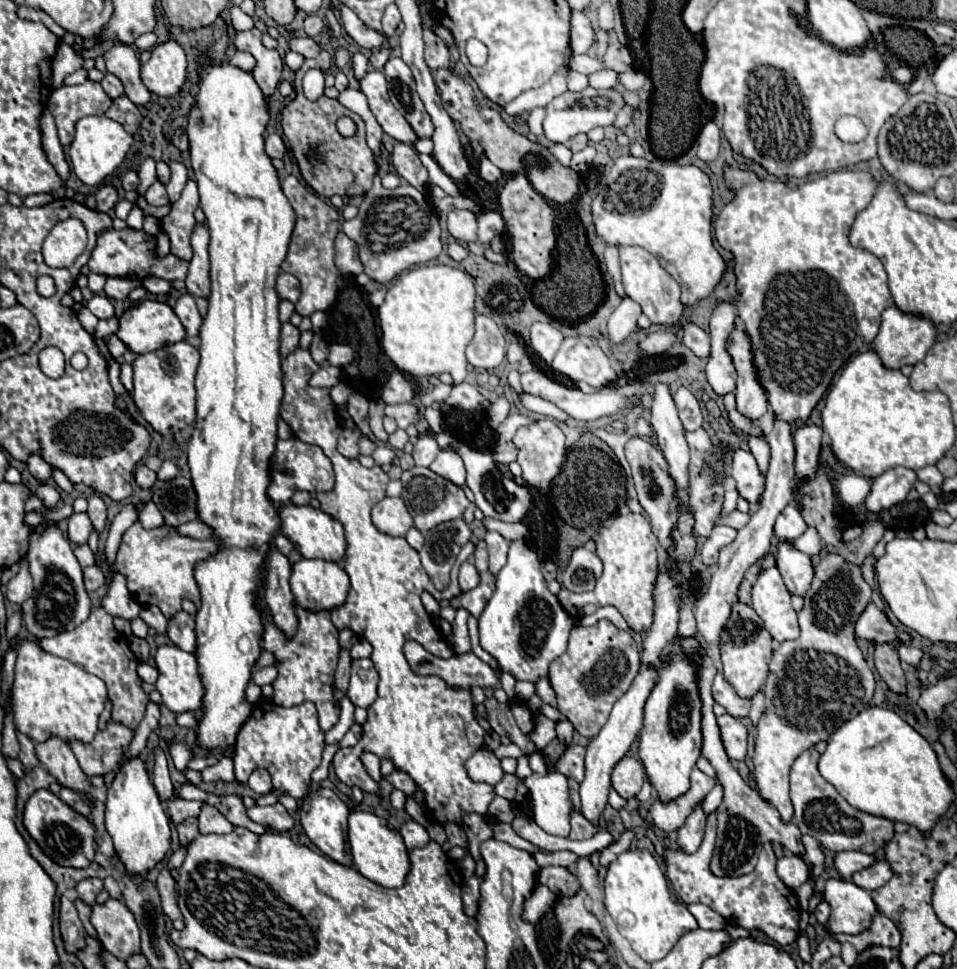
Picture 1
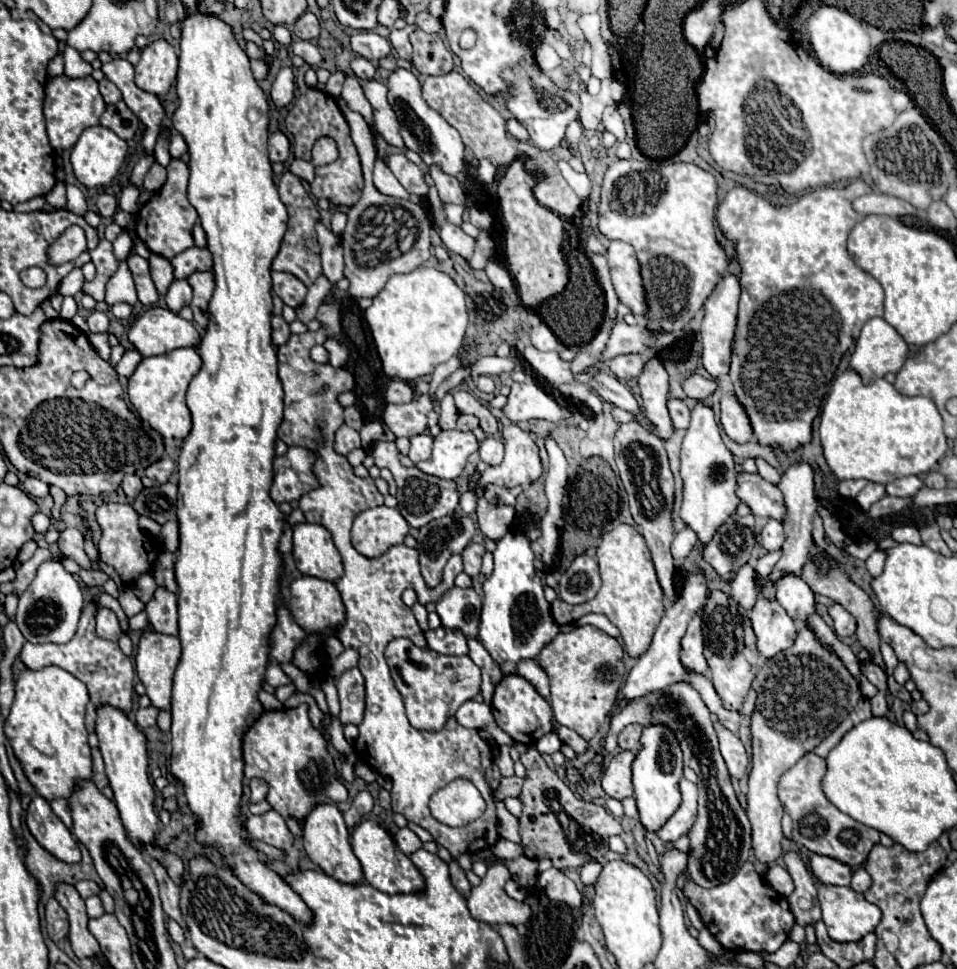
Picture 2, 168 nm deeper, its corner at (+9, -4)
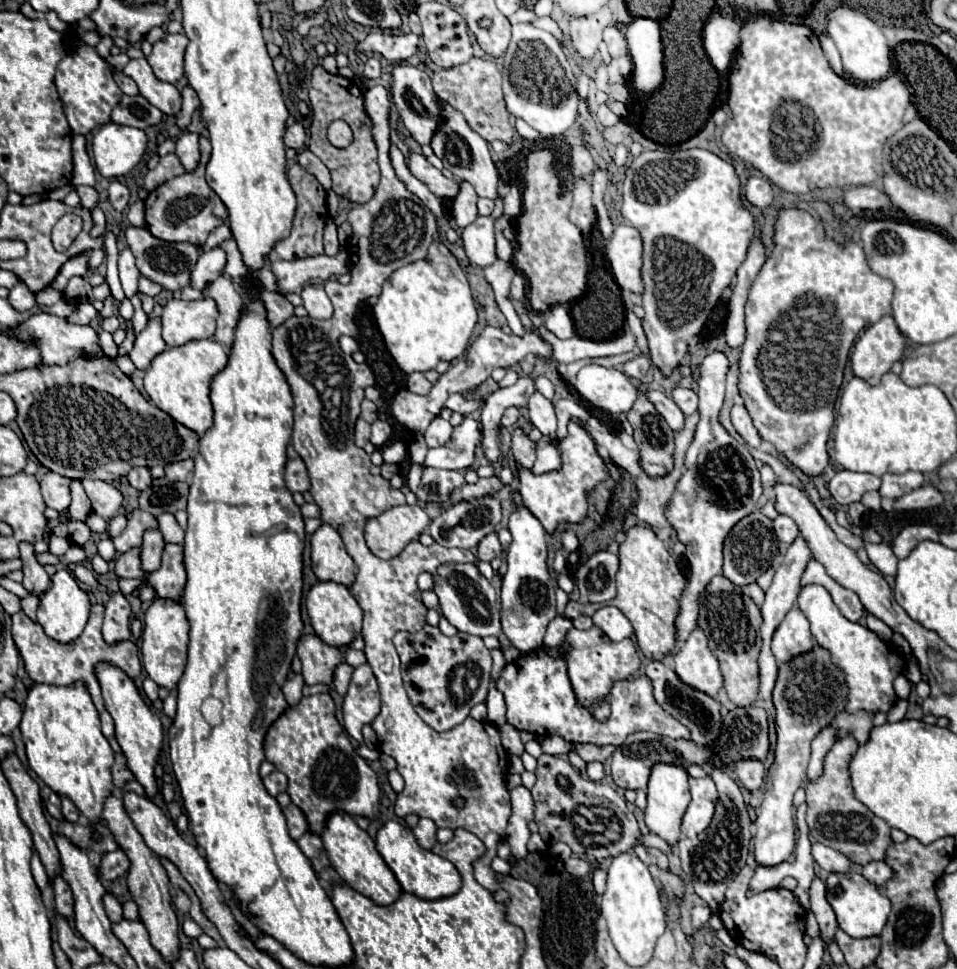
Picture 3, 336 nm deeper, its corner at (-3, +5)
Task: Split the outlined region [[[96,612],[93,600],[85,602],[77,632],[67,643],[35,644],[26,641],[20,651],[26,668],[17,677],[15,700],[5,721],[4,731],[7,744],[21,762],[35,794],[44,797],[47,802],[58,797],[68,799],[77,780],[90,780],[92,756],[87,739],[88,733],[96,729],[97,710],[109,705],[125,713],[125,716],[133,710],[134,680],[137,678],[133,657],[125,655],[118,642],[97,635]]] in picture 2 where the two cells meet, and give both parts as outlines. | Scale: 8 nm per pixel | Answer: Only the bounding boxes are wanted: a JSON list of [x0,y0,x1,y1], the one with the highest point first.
[[20,600,137,732],[5,665,92,802]]

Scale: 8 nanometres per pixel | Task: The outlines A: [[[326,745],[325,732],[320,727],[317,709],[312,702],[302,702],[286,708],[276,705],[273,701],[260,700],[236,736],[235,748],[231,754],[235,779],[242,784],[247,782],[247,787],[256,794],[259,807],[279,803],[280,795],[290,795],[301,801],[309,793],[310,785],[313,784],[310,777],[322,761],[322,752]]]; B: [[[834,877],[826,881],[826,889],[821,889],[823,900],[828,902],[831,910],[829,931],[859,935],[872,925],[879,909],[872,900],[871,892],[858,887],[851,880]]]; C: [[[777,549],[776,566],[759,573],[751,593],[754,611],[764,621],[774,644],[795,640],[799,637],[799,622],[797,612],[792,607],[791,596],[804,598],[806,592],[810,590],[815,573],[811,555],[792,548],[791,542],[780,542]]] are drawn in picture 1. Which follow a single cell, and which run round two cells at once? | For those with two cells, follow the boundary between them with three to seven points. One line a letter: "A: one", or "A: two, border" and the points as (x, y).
A: two, border (247, 782), (249, 775), (256, 768), (263, 768), (269, 774), (271, 789), (257, 797)
B: one
C: two, border (775, 566), (783, 581), (791, 595)

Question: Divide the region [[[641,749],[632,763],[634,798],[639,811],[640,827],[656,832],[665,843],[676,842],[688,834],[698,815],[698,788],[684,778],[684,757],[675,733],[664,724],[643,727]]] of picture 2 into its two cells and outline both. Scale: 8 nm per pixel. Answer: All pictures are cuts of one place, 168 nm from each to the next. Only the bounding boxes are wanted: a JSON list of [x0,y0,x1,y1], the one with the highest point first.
[[632,725,684,832],[656,779,698,843]]

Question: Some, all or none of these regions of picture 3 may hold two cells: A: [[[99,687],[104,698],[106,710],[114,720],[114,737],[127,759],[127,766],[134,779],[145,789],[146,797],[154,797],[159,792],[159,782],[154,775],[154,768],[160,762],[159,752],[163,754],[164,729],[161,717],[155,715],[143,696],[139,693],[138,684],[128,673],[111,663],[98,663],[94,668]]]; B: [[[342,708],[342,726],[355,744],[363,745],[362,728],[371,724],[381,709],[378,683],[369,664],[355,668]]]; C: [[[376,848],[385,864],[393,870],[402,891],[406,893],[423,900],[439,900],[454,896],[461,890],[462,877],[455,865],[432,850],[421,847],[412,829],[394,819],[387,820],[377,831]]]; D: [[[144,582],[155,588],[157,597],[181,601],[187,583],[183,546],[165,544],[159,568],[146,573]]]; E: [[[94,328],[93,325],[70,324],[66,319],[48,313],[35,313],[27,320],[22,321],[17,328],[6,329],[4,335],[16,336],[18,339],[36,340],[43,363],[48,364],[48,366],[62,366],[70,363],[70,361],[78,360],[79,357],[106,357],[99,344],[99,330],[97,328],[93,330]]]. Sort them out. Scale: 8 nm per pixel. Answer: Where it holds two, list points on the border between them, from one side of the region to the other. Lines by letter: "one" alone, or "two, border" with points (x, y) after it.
A: one
B: one
C: one
D: one
E: one

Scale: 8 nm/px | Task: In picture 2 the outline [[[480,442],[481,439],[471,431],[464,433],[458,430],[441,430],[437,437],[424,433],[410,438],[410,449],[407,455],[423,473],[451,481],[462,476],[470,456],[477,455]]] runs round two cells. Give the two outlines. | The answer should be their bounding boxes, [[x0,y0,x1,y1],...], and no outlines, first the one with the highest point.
[[416,430,481,481],[407,433,434,464]]

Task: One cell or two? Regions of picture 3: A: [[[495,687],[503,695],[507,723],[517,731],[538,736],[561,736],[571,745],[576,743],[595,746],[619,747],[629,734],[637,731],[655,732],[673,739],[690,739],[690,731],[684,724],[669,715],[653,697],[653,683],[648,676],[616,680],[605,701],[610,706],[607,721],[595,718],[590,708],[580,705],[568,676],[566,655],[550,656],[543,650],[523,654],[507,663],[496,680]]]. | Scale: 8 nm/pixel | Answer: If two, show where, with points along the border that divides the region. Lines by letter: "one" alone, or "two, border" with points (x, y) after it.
A: one

